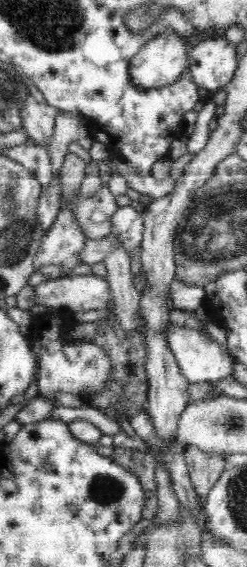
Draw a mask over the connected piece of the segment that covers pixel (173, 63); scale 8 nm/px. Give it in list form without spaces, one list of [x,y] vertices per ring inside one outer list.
[[[171,29],[160,32],[133,56],[129,68],[133,84],[161,88],[177,82],[187,70],[190,48],[187,37],[173,35]]]

